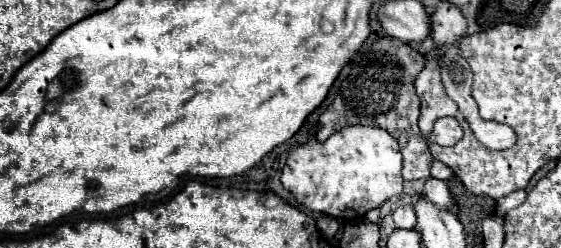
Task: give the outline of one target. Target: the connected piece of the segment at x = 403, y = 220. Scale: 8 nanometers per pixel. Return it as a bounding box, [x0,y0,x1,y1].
[392,204,416,228]

